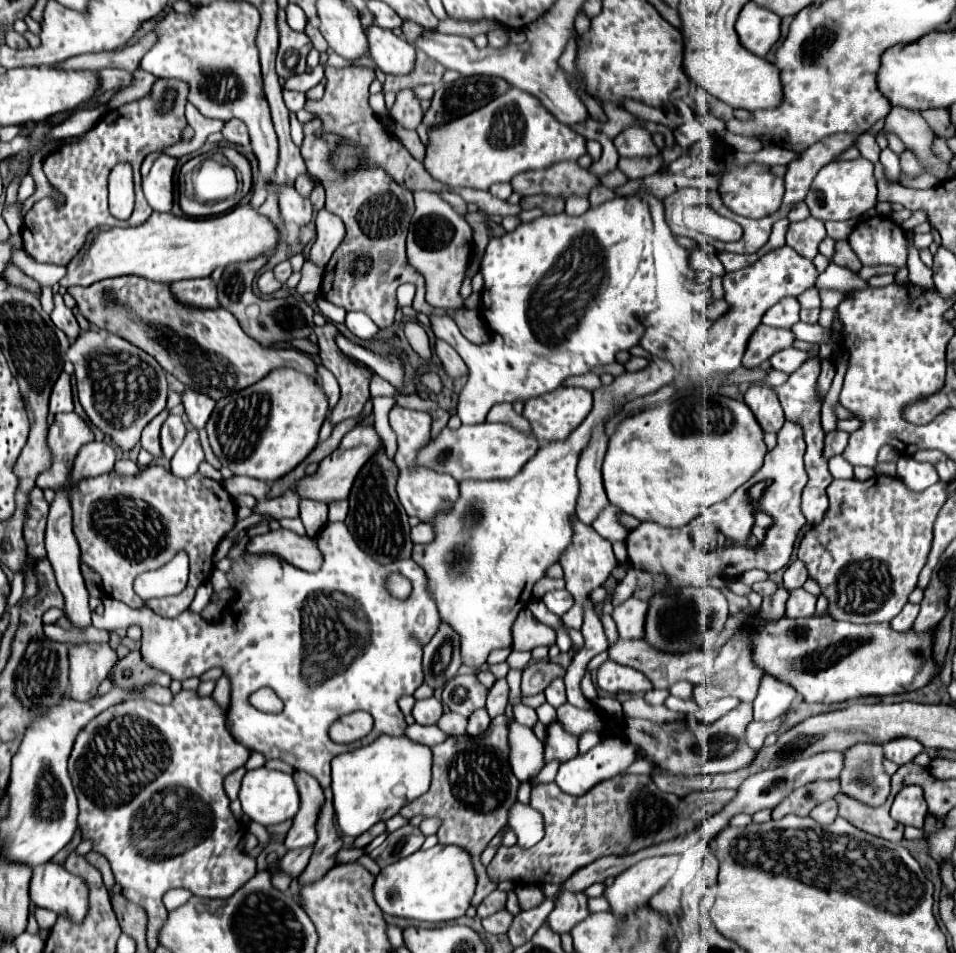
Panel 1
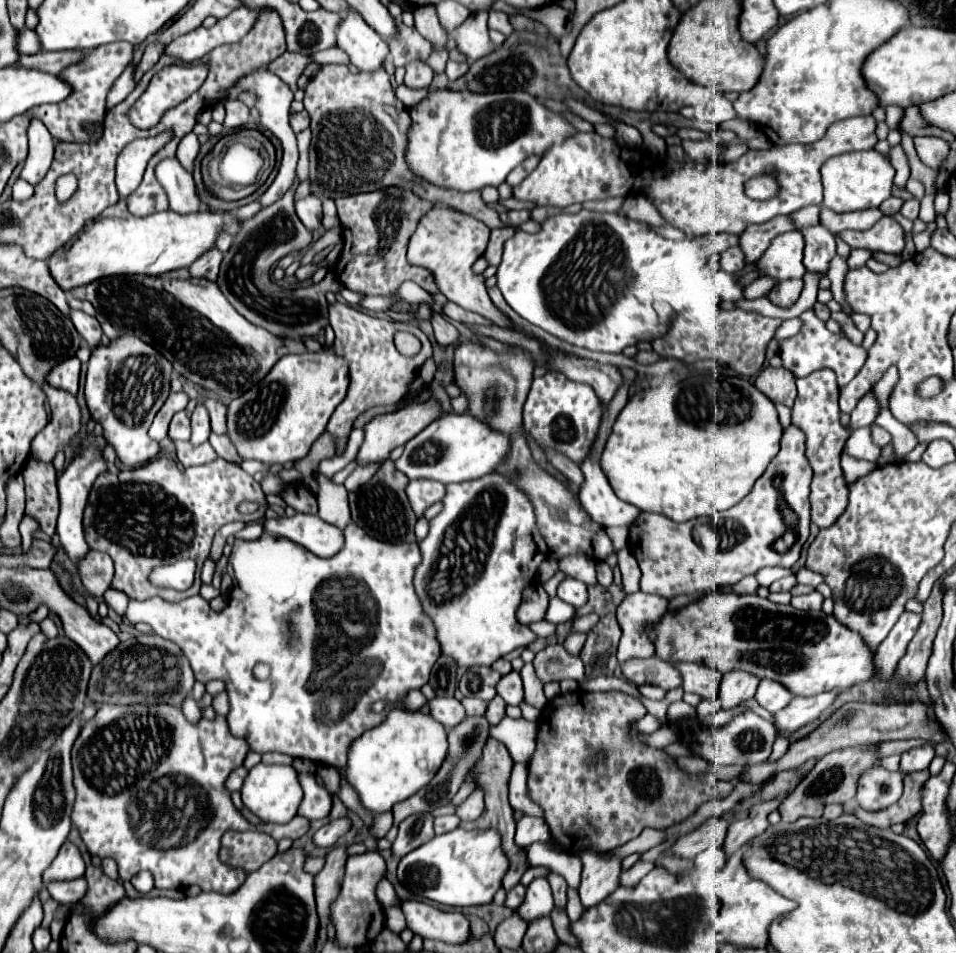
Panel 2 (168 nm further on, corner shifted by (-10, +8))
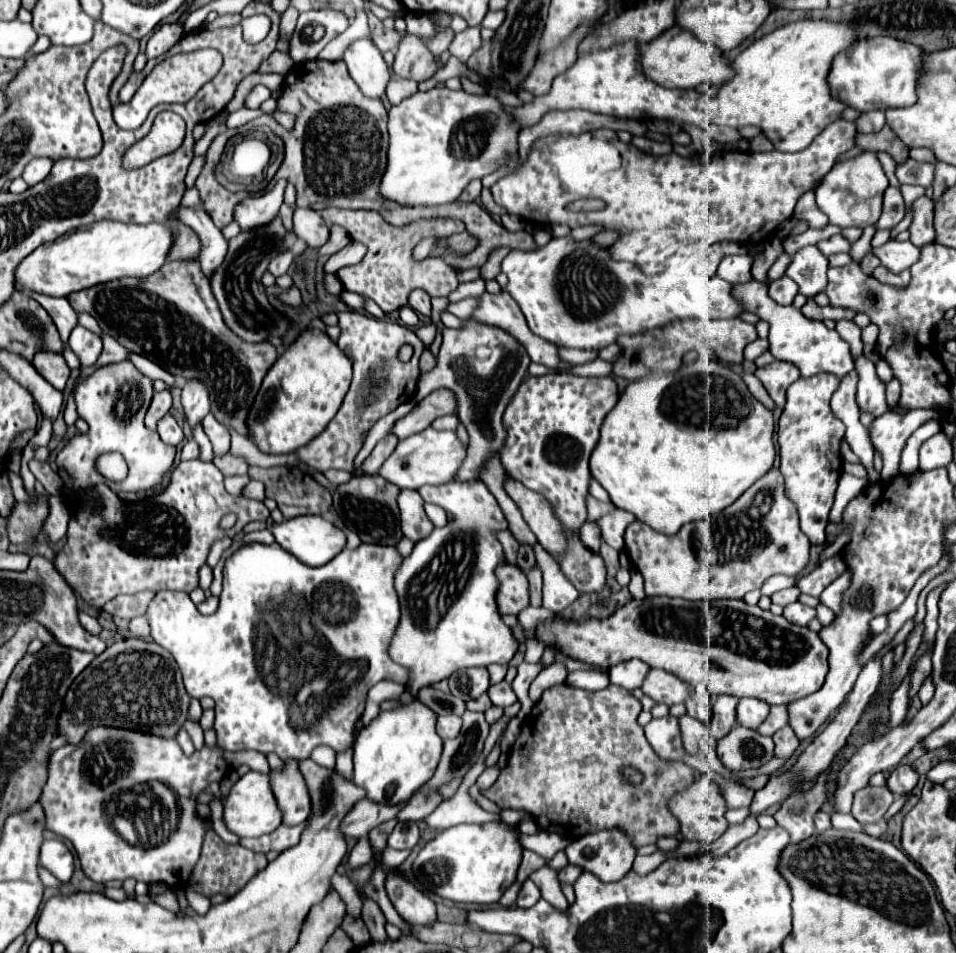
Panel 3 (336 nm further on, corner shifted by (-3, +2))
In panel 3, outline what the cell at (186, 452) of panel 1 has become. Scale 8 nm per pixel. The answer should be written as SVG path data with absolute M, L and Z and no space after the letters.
M186 379L186 385L182 387L182 407L190 427L200 423L200 419L208 415L210 411L208 391L200 379Z

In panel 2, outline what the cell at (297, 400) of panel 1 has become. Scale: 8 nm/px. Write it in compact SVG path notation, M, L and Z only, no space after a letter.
M329 349L283 357L263 381L229 403L227 435L241 459L285 465L307 457L315 439L347 393L347 363Z

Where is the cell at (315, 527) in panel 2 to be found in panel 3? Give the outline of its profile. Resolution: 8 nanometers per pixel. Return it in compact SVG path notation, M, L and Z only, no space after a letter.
M302 515L302 517L294 517L294 519L288 519L284 523L274 523L270 527L272 535L276 537L276 543L296 555L298 561L302 561L304 565L310 565L310 567L318 567L318 565L326 565L330 559L334 559L346 545L346 533L336 527L332 521L324 519L322 515Z

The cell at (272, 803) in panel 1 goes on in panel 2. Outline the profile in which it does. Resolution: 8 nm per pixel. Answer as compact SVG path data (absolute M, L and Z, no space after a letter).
M259 763L255 765L241 789L241 799L247 809L251 809L255 815L259 815L267 823L289 823L299 809L299 803L303 801L303 789L297 779L297 771L291 765L267 765Z

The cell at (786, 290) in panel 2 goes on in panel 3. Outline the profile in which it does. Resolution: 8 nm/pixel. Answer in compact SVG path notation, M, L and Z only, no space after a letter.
M782 275L780 279L776 279L768 285L768 295L778 305L790 305L794 301L794 297L798 295L798 285L788 275Z

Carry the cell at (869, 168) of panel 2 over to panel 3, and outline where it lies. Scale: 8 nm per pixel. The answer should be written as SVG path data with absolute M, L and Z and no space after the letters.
M860 153L848 161L836 163L816 189L818 207L828 215L828 221L838 227L868 227L874 225L882 213L882 195L888 187L888 177L874 153Z

